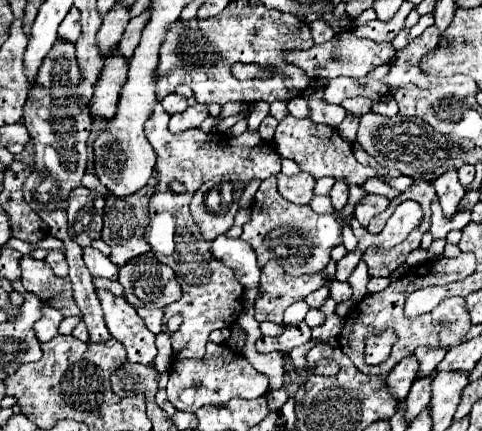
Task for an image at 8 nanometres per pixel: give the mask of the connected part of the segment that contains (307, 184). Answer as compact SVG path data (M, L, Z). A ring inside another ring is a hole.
M299 172L293 176L277 174L277 190L289 202L309 204L309 200L313 198L313 186L315 186L315 178L307 172Z

